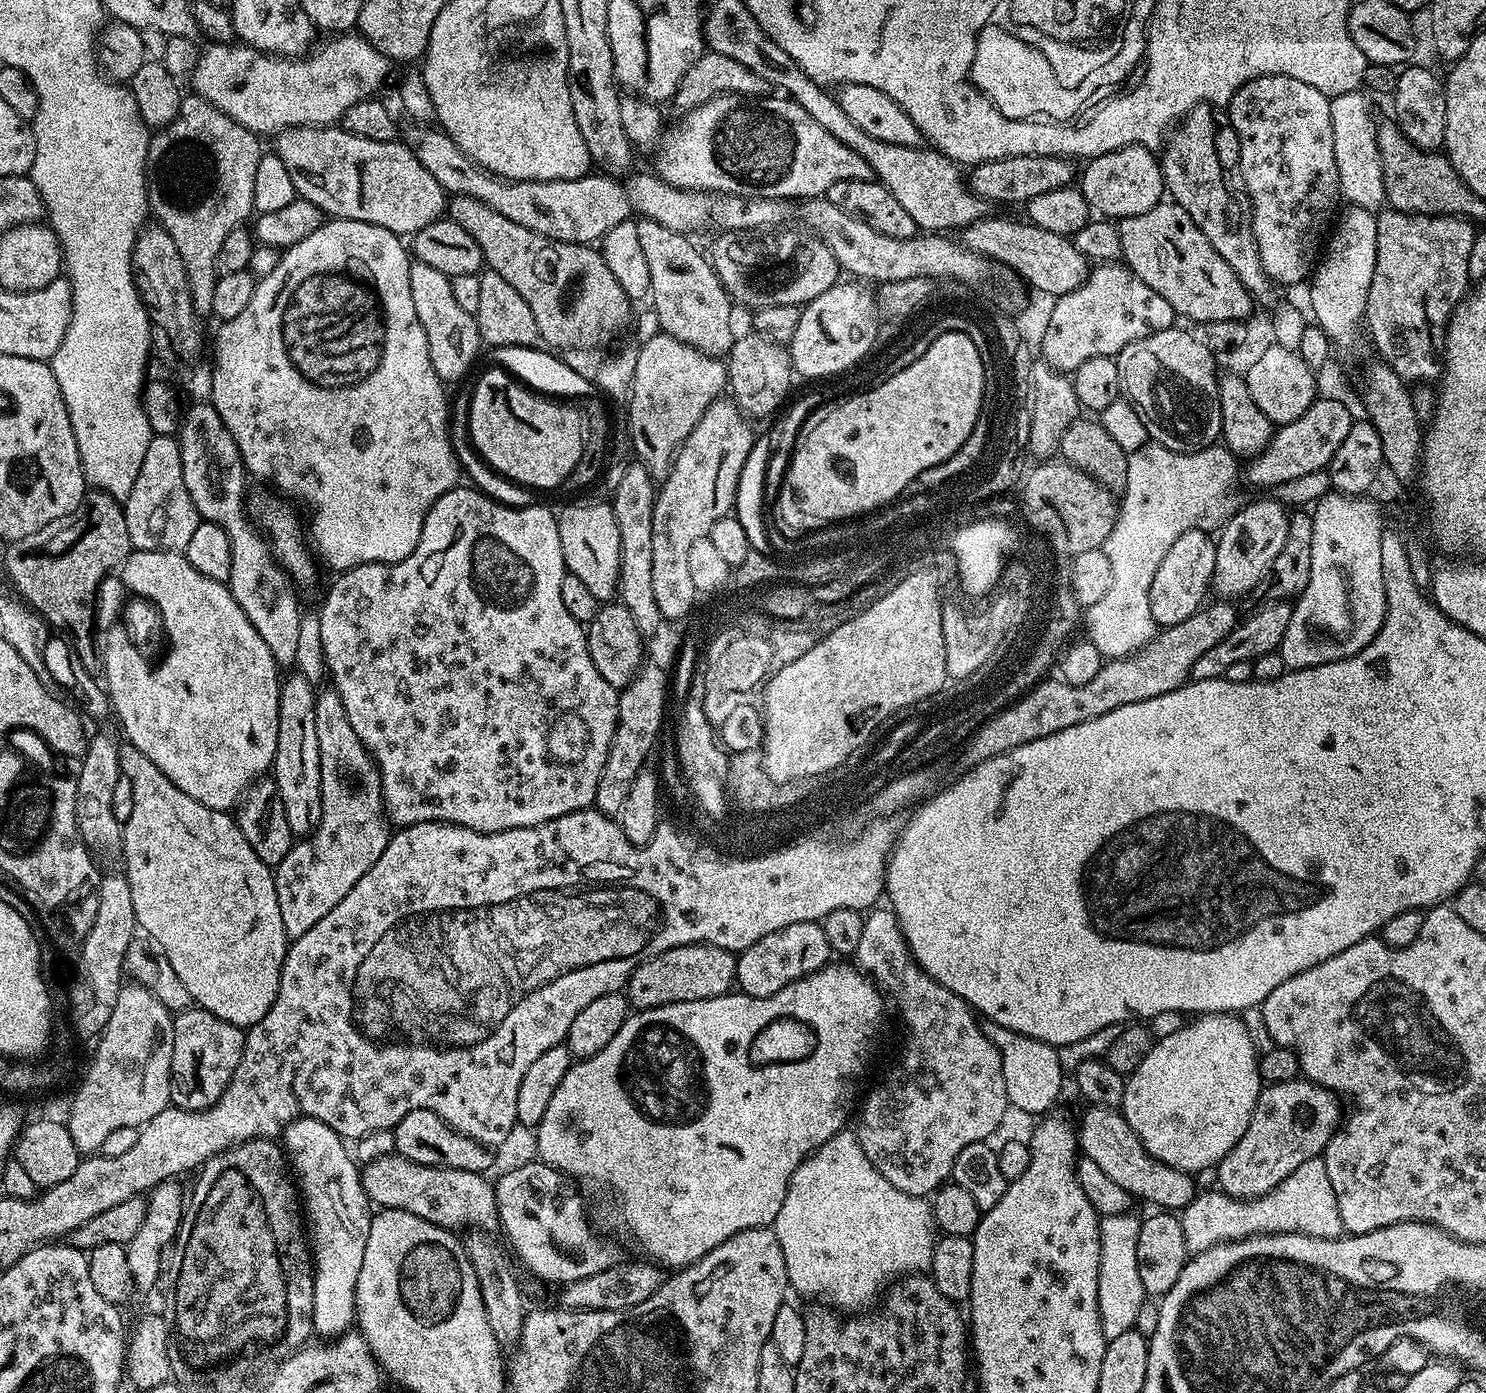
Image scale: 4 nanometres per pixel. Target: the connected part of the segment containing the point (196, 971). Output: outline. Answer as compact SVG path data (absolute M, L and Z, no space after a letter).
M124 742L118 750L120 775L132 783L132 809L123 821L123 871L130 882L136 923L166 950L170 966L190 990L193 1001L210 1014L247 1030L270 1010L278 994L280 967L290 943L278 910L273 869L254 854L250 842L228 812L202 806L178 790L142 750Z

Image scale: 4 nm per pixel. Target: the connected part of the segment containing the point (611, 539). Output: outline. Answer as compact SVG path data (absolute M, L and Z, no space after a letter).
M611 503L572 504L569 508L559 509L558 534L562 538L562 558L565 569L578 574L578 578L582 578L584 585L594 593L594 598L598 598L601 602L611 601L617 595L620 583L620 535Z

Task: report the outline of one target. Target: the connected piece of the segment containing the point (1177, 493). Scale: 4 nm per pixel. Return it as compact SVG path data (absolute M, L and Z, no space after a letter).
M1123 398L1110 402L1110 406L1106 406L1103 412L1099 413L1098 423L1104 427L1106 434L1110 434L1110 438L1114 438L1114 442L1118 442L1118 446L1122 446L1122 450L1130 455L1126 486L1122 493L1122 503L1116 513L1114 530L1110 530L1102 549L1106 558L1110 558L1110 590L1106 590L1106 594L1102 594L1102 598L1098 598L1098 602L1088 608L1083 615L1082 624L1084 628L1088 627L1087 639L1100 651L1101 657L1115 658L1128 656L1146 646L1158 631L1158 625L1150 614L1150 582L1154 582L1154 573L1158 571L1162 558L1166 558L1166 550L1170 550L1170 546L1174 546L1174 542L1178 542L1182 534L1195 528L1209 534L1215 533L1236 512L1238 460L1223 446L1204 448L1201 452L1175 452L1161 444L1149 442L1148 431L1146 426L1142 426L1142 418L1138 418L1135 406Z

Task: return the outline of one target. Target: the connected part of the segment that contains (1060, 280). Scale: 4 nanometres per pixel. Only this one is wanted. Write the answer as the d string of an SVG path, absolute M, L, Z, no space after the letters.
M990 214L984 219L967 224L959 233L959 243L971 252L995 262L1005 264L1009 273L1015 274L1029 289L1045 291L1054 297L1070 294L1088 278L1090 261L1062 234L1050 234L1029 224L1027 219L1007 220L1004 216Z

